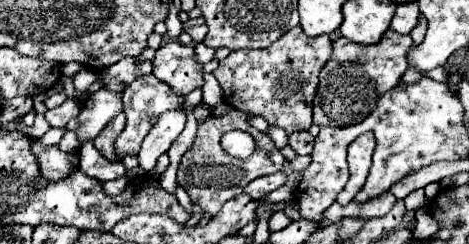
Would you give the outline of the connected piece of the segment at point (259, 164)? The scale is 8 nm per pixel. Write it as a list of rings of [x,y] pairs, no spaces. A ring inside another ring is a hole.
[[[234,108],[234,110],[230,110],[222,116],[214,116],[214,114],[208,116],[204,122],[198,124],[198,134],[196,134],[194,144],[192,144],[190,150],[186,150],[186,154],[180,160],[178,184],[190,194],[192,202],[198,204],[210,218],[214,218],[220,212],[220,208],[224,206],[226,200],[242,194],[248,182],[252,182],[260,176],[274,174],[274,172],[282,170],[282,166],[286,162],[284,156],[280,154],[280,150],[276,148],[276,144],[272,142],[272,138],[268,134],[262,134],[256,128],[252,128],[248,124],[248,120],[250,120],[250,114],[246,114],[246,110],[238,110],[238,108]],[[226,130],[244,130],[250,136],[254,136],[256,150],[248,160],[238,160],[234,156],[228,156],[222,150],[220,136]]]

